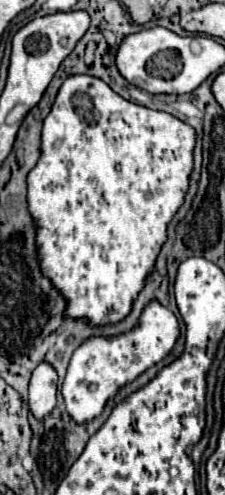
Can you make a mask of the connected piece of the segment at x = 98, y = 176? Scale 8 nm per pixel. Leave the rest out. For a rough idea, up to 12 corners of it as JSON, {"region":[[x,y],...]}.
{"region":[[67,76],[27,174],[65,318],[121,322],[197,132]]}

